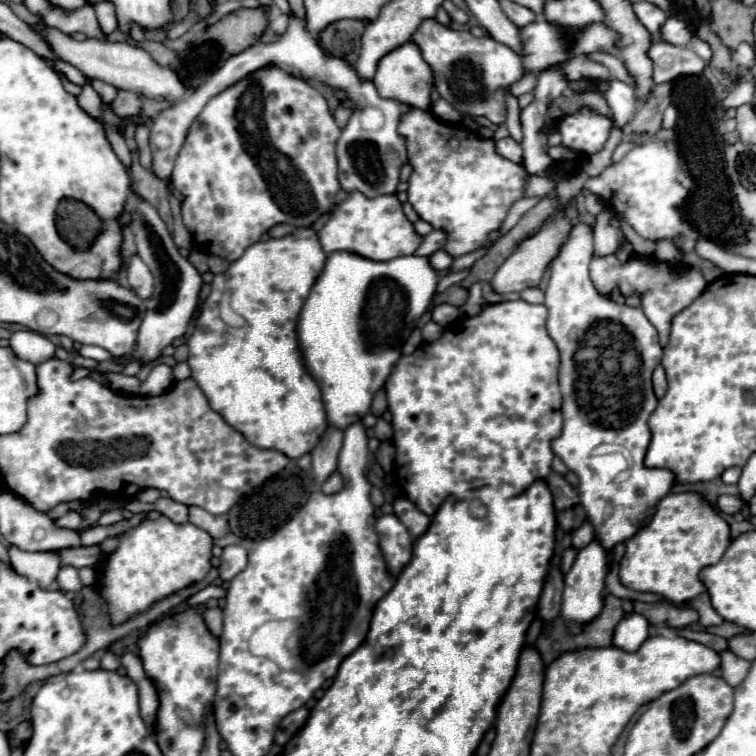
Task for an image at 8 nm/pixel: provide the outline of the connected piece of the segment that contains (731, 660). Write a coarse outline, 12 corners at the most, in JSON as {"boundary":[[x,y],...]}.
{"boundary":[[722,652],[722,678],[736,688],[746,678],[750,662]]}

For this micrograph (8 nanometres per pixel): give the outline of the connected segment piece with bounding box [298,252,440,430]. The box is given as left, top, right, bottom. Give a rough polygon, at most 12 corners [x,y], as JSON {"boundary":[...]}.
{"boundary":[[332,252],[298,316],[328,424],[370,412],[400,358],[368,350],[362,304],[378,278],[408,296],[406,326],[440,280],[428,256]]}

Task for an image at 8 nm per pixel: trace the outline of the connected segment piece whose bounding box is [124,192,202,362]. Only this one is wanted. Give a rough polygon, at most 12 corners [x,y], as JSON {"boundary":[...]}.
{"boundary":[[126,202],[154,294],[136,356],[156,360],[184,336],[202,274],[180,254],[158,210]]}

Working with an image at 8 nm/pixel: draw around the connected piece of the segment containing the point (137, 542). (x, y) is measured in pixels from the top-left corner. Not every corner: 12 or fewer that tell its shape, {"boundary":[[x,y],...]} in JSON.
{"boundary":[[146,518],[98,568],[112,626],[200,582],[212,536]]}

